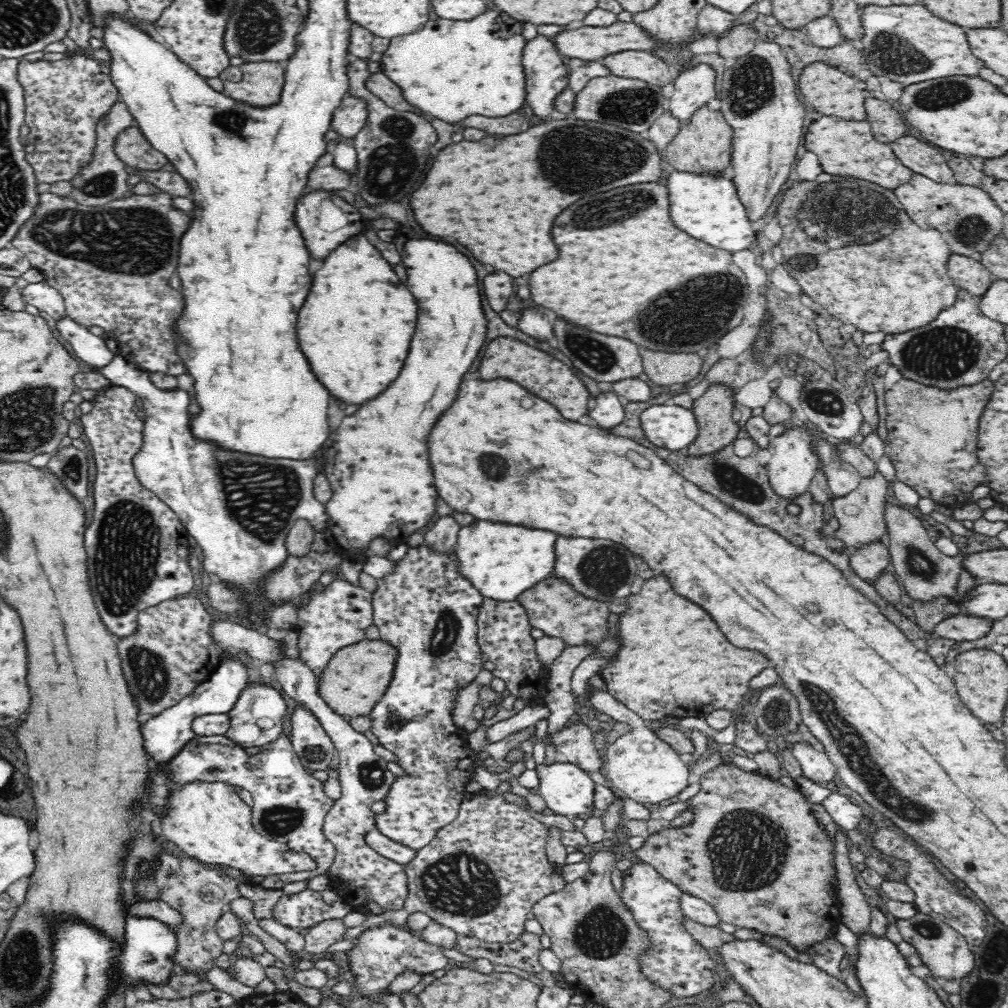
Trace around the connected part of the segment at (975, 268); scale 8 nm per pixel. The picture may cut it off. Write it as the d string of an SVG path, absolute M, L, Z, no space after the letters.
M954 253L948 257L947 270L958 289L982 296L991 285L992 274L978 256Z

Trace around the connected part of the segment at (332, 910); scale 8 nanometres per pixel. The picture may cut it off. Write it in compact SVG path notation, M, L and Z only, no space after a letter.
M305 889L293 894L283 894L275 905L274 914L278 923L305 931L329 918L344 918L354 910L342 895L333 903L326 903L318 890Z

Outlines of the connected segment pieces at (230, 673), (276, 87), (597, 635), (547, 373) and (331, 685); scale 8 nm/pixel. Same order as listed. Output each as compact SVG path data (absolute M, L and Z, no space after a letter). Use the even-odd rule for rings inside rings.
M224 657L217 669L202 683L200 683L190 694L187 694L176 706L167 708L157 717L148 720L140 726L144 735L144 749L148 758L152 757L154 762L172 760L185 744L188 744L197 734L192 730L192 722L198 716L205 714L224 714L230 712L240 694L250 686L254 672L244 662L234 657Z
M245 62L239 67L243 74L242 79L240 82L224 80L224 96L254 108L268 108L280 104L285 82L284 64Z
M553 576L545 578L536 586L525 590L517 598L528 611L532 628L540 628L548 636L563 638L566 645L582 643L600 644L607 633L608 605L604 602L586 600L574 592L569 584Z
M496 338L494 342L490 342L486 346L478 372L480 372L482 380L488 380L488 382L496 380L496 378L504 378L504 380L512 380L512 382L520 384L530 394L534 394L534 396L550 402L554 408L558 408L558 412L566 420L578 420L580 416L586 414L586 410L591 408L592 400L587 389L570 372L569 367L536 348L530 348L522 342L512 342L510 338ZM586 406L590 406L590 408L586 408Z
M368 639L340 649L319 674L318 690L322 700L334 714L347 720L368 716L388 688L392 678L396 649L381 640Z

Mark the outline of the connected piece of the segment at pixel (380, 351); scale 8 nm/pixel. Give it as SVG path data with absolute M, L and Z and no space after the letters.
M359 232L346 246L332 252L312 282L306 304L298 316L298 338L304 356L320 384L346 406L360 406L378 398L400 374L416 330L416 298L406 290L390 264L370 240Z

